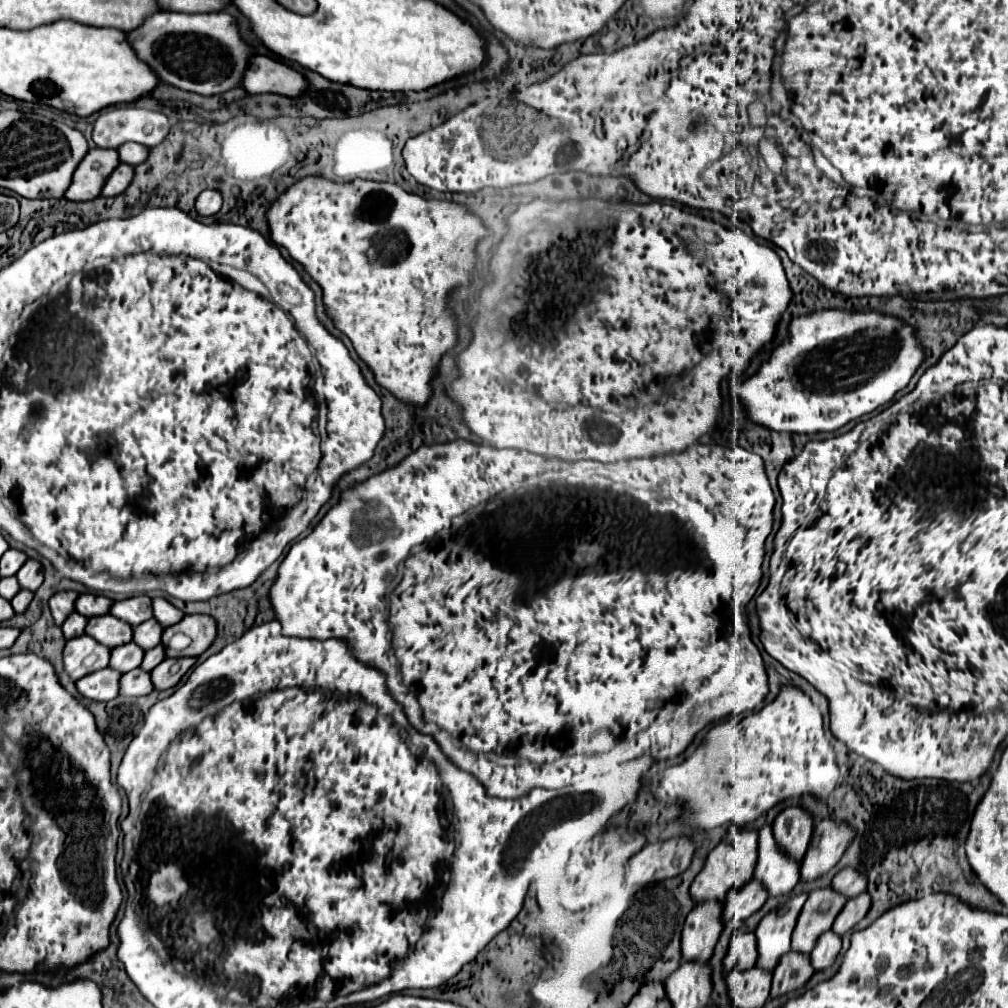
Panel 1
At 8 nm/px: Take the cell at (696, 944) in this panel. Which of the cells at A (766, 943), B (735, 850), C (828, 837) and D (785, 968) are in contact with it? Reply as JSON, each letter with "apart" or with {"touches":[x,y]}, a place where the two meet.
{"A":"apart","B":{"touches":[709,901]},"C":"apart","D":"apart"}

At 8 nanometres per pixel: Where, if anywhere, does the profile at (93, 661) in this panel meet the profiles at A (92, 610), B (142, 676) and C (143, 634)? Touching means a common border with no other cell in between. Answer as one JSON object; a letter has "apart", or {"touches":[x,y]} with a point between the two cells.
{"A":"apart","B":"apart","C":"apart"}

